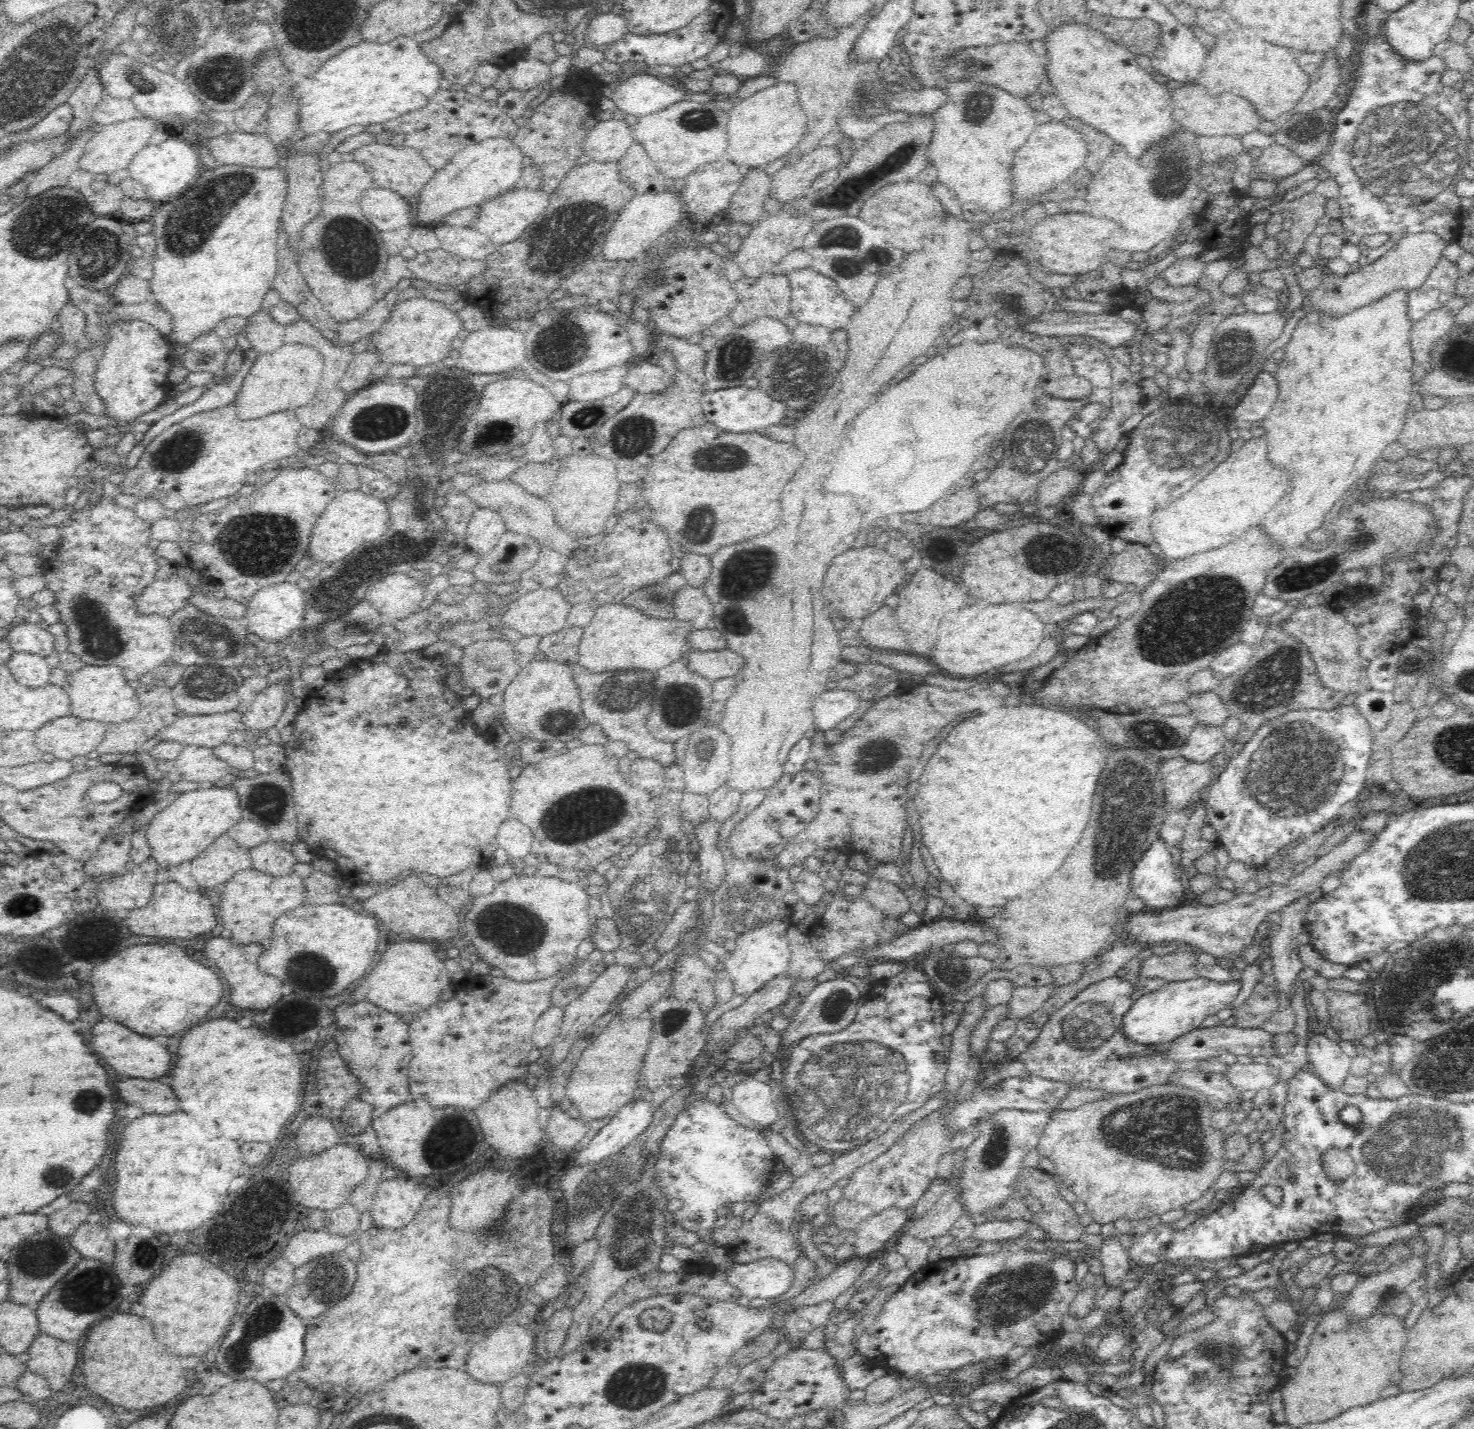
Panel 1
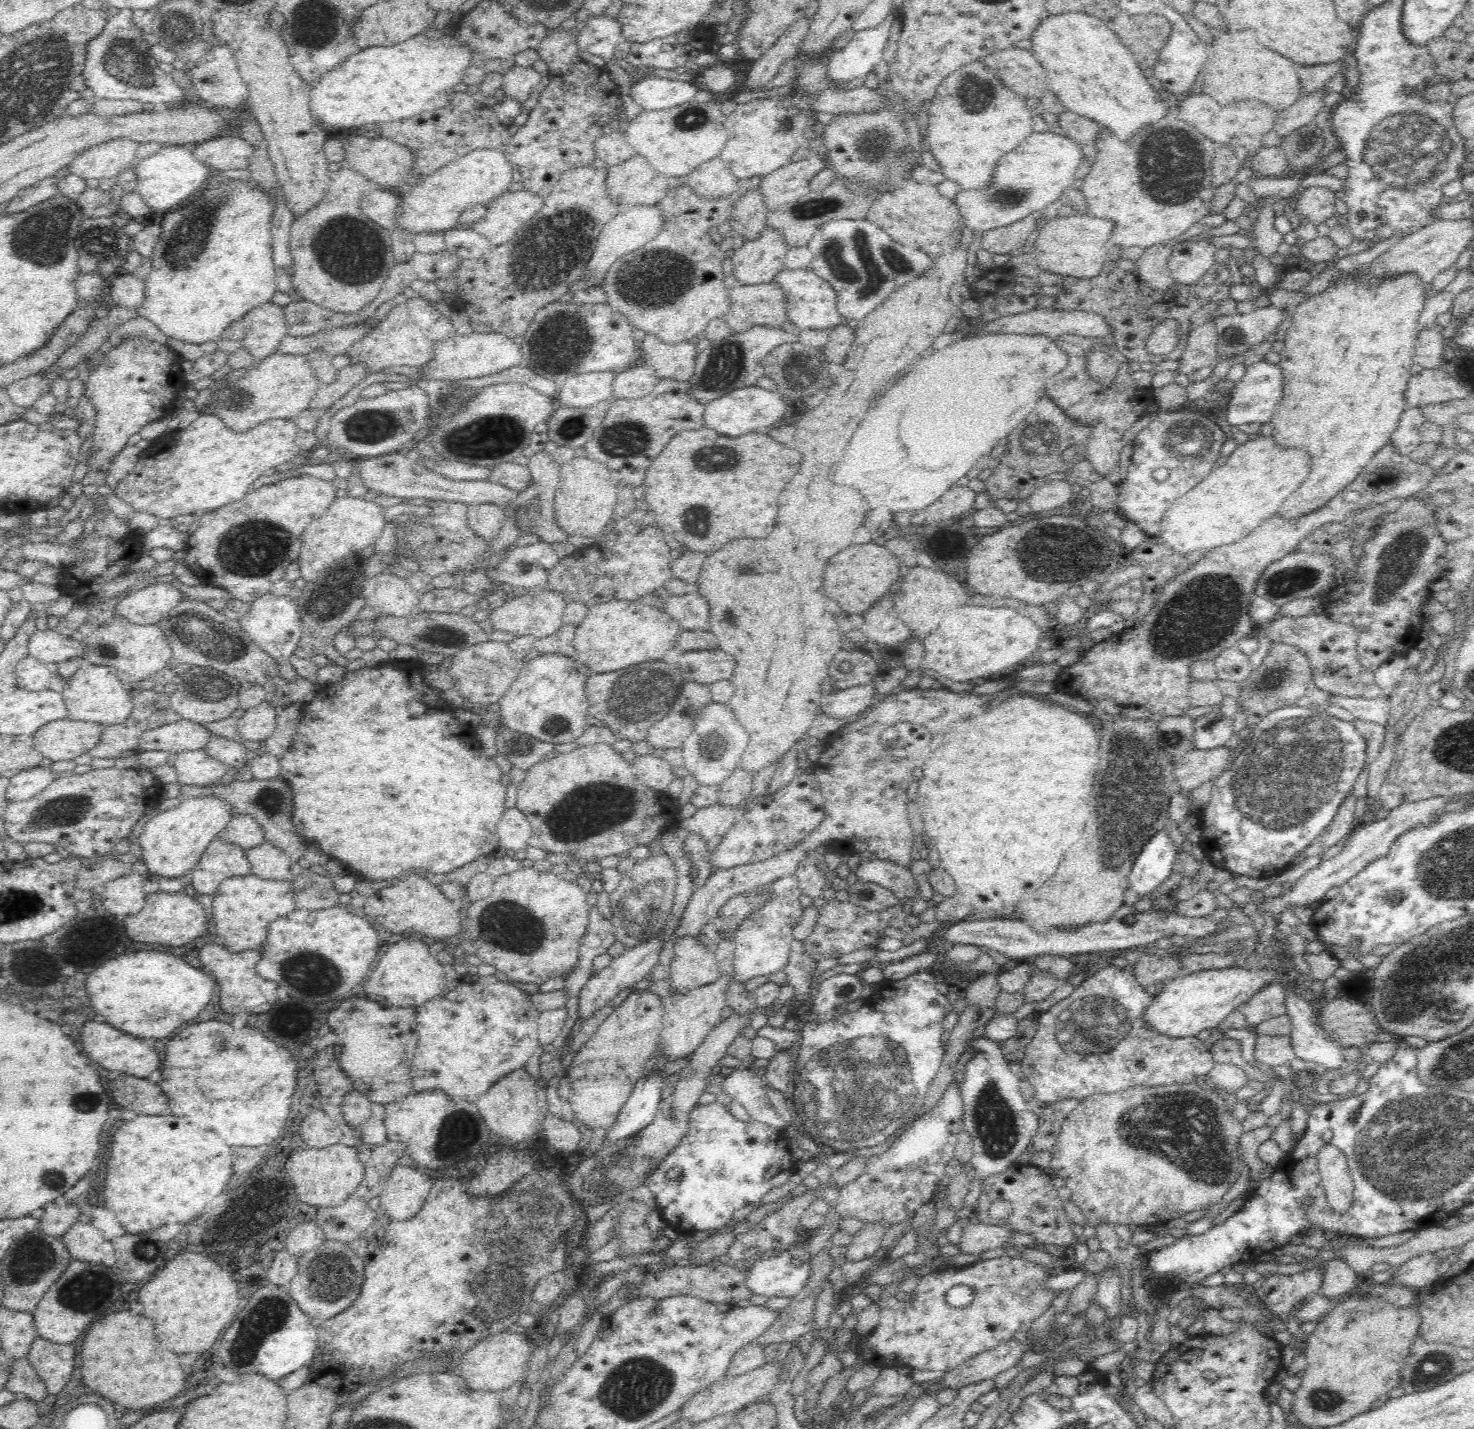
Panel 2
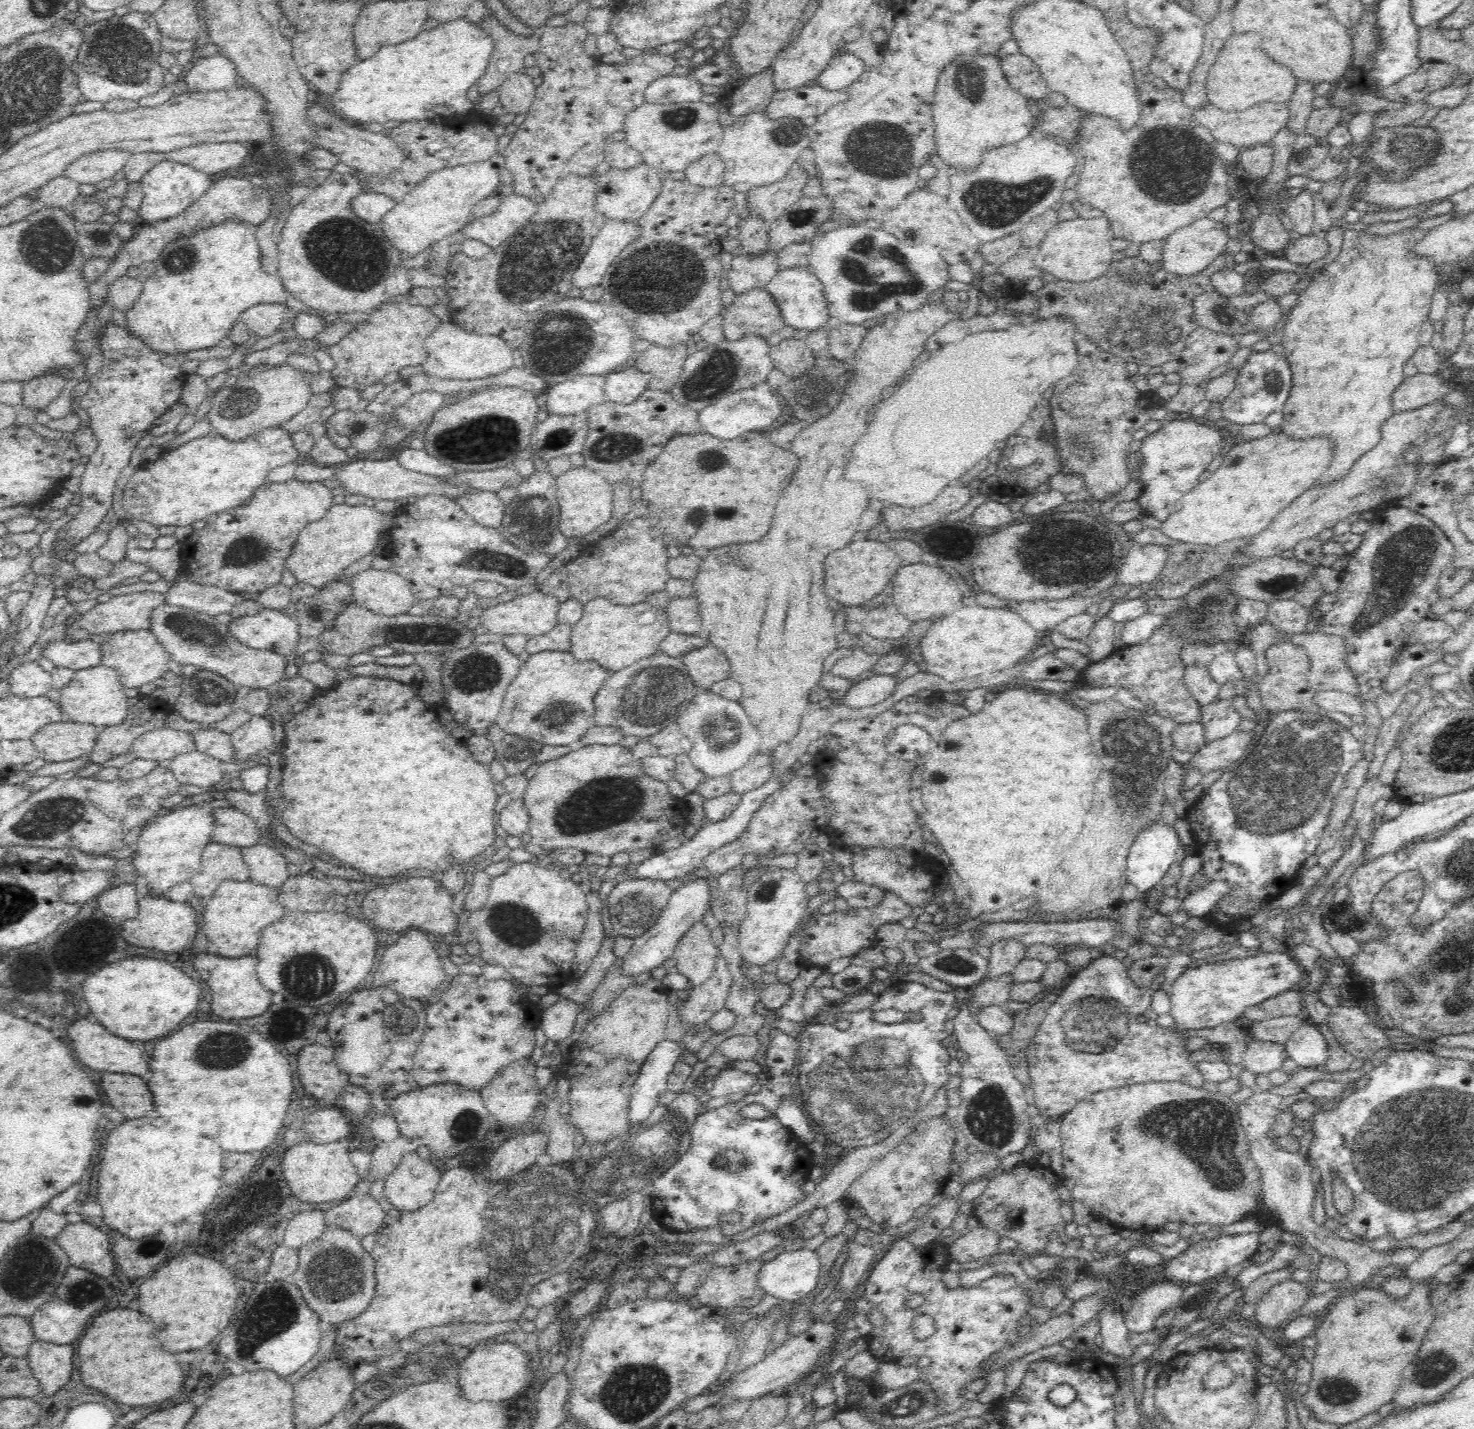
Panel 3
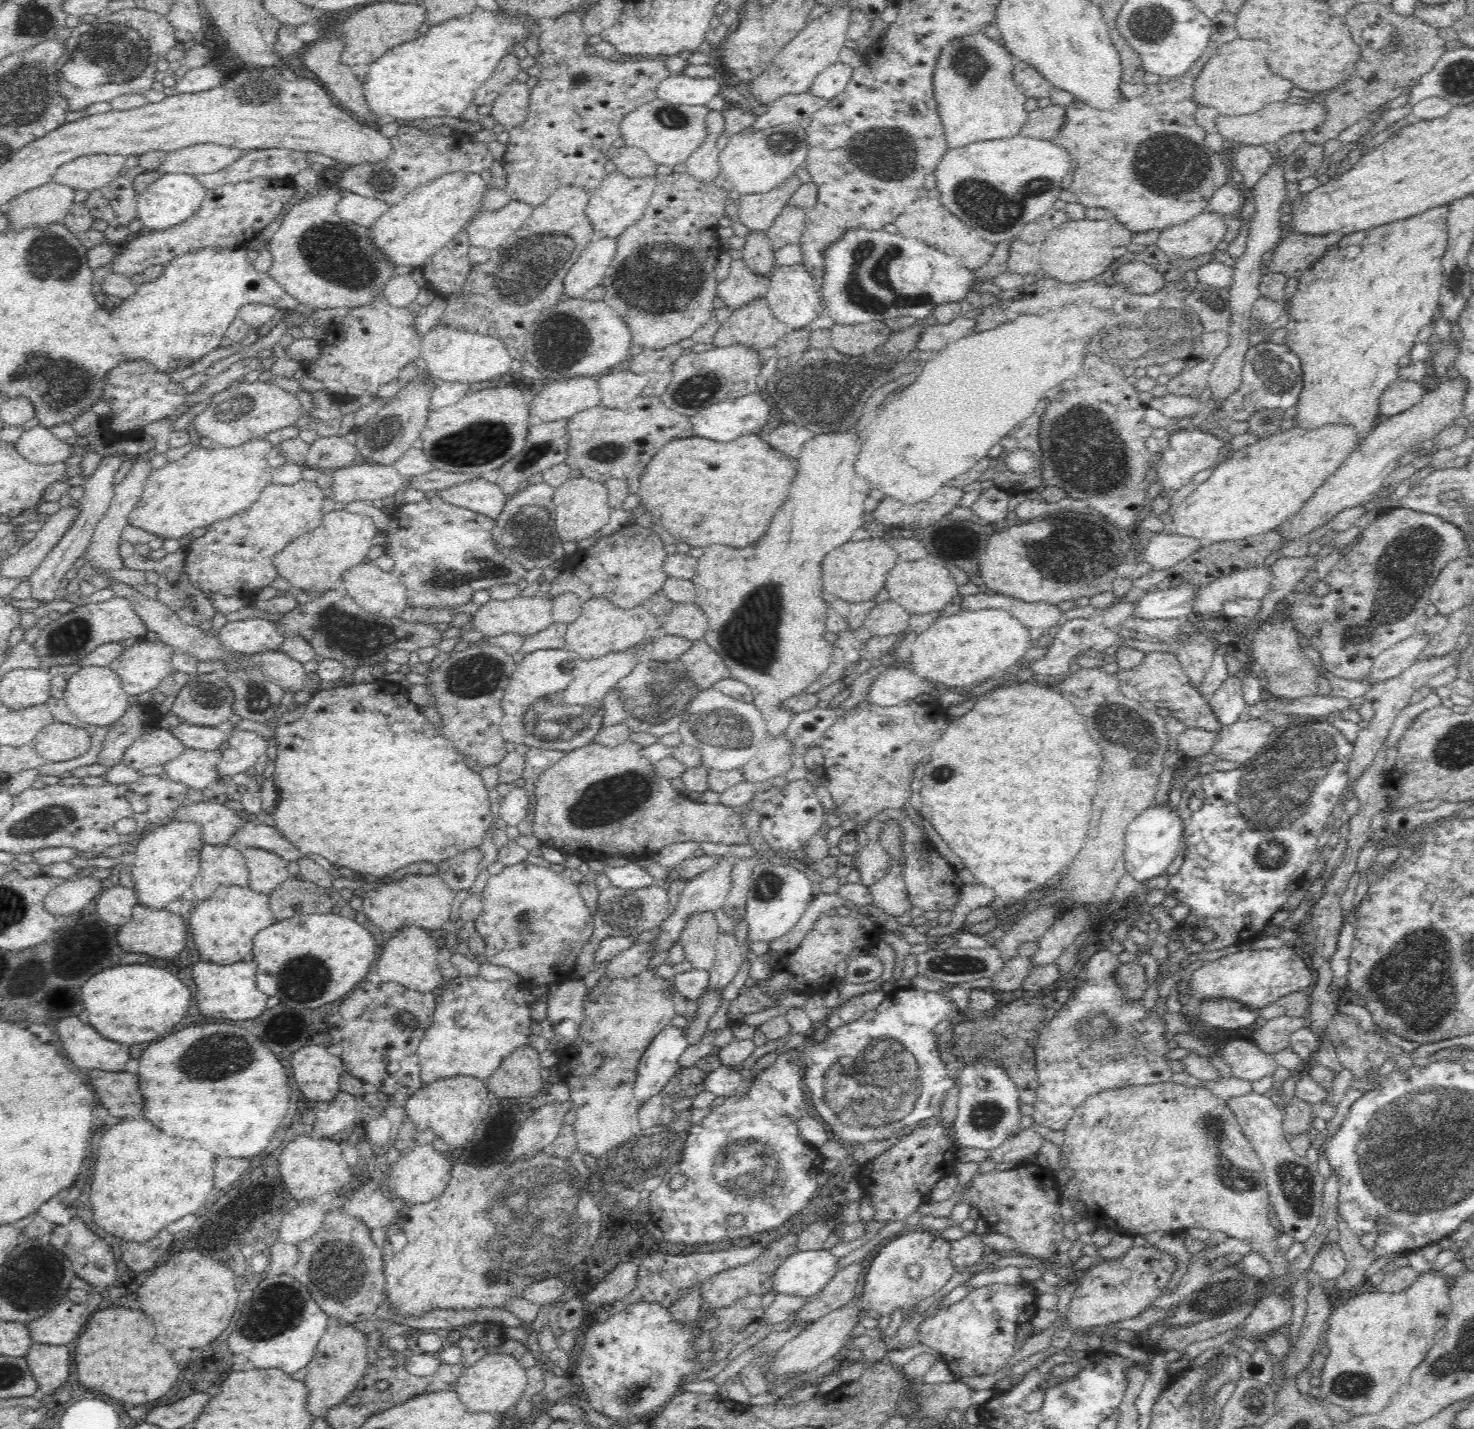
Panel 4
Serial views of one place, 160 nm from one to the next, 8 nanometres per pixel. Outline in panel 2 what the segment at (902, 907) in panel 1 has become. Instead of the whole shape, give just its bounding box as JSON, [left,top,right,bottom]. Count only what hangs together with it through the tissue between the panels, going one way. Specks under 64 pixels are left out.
[845,880,898,912]

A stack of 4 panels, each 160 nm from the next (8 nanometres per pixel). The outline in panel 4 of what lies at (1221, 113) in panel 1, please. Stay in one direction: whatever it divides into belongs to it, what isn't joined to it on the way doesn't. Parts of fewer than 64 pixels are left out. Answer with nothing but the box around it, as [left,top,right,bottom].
[1218,100,1325,147]

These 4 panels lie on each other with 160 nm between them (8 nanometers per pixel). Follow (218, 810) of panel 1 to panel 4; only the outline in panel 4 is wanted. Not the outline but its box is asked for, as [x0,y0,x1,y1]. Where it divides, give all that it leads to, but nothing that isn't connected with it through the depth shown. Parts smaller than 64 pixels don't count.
[130,819,204,910]

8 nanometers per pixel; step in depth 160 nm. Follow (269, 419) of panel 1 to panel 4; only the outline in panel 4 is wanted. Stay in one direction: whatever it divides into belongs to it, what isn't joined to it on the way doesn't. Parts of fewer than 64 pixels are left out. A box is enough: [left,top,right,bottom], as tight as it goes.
[129,437,288,539]

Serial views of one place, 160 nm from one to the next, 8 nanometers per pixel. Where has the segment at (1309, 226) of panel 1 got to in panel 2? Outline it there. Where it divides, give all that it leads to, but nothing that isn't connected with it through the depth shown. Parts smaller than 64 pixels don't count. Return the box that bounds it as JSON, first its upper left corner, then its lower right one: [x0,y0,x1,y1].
[1296,188,1336,225]

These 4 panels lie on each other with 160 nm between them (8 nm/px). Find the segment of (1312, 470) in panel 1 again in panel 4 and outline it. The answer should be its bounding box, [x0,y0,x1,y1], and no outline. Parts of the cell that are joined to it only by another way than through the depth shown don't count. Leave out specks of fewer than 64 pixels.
[1285,204,1450,446]

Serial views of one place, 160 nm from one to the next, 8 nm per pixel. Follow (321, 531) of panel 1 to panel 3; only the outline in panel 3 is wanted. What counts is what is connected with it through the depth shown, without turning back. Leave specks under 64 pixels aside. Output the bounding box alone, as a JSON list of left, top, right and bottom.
[284,503,387,588]

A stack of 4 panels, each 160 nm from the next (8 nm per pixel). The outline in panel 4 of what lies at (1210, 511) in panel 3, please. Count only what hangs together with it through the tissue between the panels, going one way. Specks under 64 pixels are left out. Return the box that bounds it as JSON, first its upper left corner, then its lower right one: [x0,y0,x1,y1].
[1169,424,1359,543]

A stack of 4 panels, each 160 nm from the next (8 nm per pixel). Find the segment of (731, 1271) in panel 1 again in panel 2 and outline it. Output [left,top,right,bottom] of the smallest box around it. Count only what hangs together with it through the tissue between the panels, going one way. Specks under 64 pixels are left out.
[746,1245,811,1300]

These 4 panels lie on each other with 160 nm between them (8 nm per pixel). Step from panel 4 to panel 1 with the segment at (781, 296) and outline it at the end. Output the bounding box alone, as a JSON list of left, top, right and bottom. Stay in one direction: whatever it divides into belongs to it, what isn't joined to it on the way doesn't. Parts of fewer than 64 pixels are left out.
[787,268,854,330]

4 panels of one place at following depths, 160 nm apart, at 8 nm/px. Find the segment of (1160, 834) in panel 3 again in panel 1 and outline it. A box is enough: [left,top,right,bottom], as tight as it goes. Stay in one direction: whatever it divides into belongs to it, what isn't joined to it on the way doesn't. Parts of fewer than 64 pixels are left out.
[1131,839,1190,911]

